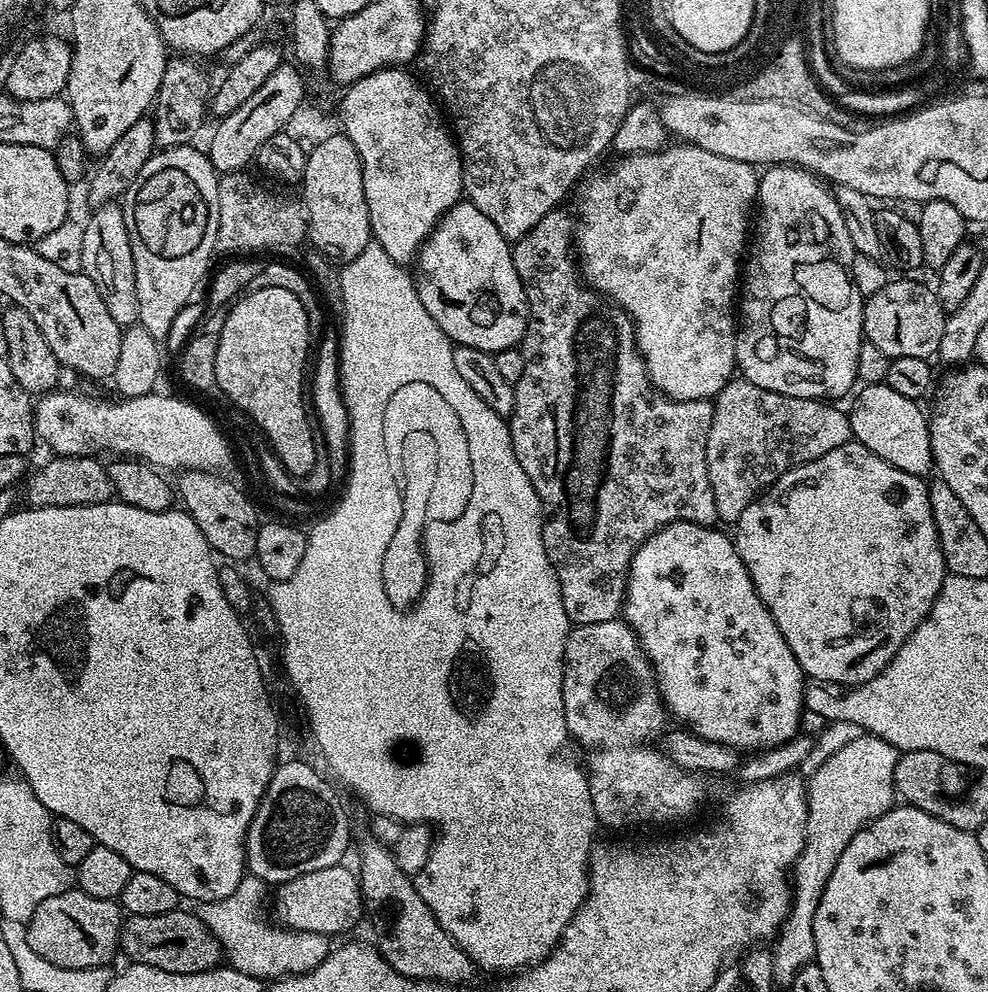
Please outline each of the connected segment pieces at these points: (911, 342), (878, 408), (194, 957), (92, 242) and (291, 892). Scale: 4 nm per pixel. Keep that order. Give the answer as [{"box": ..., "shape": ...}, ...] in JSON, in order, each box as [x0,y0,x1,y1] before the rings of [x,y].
[{"box":[864,279,946,360],"shape":[[[889,279],[878,294],[864,301],[864,339],[878,346],[882,354],[898,358],[922,358],[928,360],[940,351],[946,313],[938,302],[935,291],[916,280]]]},{"box":[848,383,933,477],"shape":[[[886,383],[865,384],[859,390],[861,392],[855,393],[856,401],[848,412],[855,443],[878,454],[882,462],[890,462],[890,466],[898,466],[898,470],[906,470],[911,476],[923,477],[924,471],[933,467],[925,409],[923,412],[917,401],[890,390]]]},{"box":[119,910,222,974],"shape":[[[177,910],[166,914],[150,914],[149,916],[128,916],[120,926],[119,951],[129,957],[131,963],[142,966],[154,966],[158,970],[166,970],[170,974],[198,974],[221,963],[222,953],[218,938],[201,922],[195,911]]]},{"box":[82,203,138,326],"shape":[[[119,203],[99,205],[96,212],[84,224],[82,238],[82,266],[84,275],[89,276],[102,292],[102,302],[110,310],[110,318],[121,326],[131,326],[138,321],[138,294],[134,278],[134,254],[130,246],[130,234],[126,230],[126,218]]]},{"box":[274,864,366,936],"shape":[[[335,864],[323,870],[291,879],[279,885],[274,898],[277,919],[298,932],[322,933],[334,936],[354,927],[365,915],[366,906],[360,890],[359,877],[345,867]]]}]

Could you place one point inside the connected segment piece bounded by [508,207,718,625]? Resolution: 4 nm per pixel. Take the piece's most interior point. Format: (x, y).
(612, 460)

